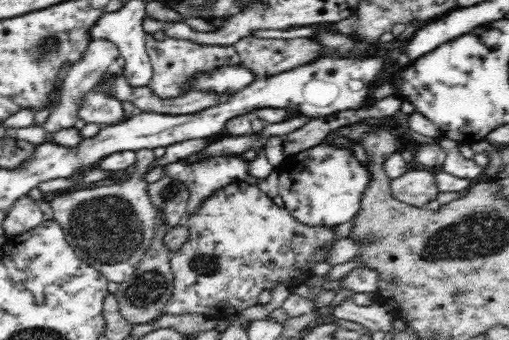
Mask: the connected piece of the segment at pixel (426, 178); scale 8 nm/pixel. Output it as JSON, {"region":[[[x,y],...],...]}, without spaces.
{"region":[[[426,168],[406,171],[402,176],[391,179],[389,187],[394,199],[418,208],[425,207],[439,193],[434,171]]]}

